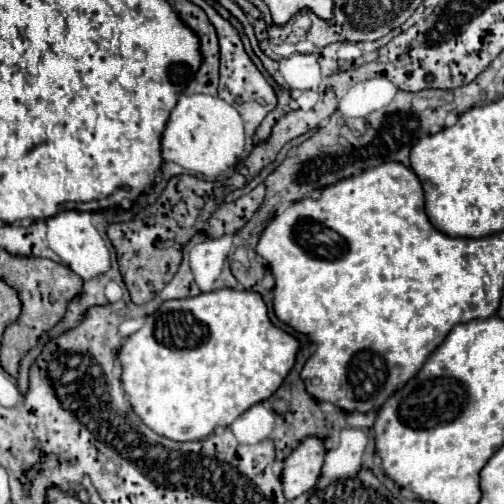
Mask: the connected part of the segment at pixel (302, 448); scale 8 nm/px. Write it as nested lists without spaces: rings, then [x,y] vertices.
[[[319,438],[303,440],[287,458],[281,472],[281,484],[287,500],[301,496],[303,492],[311,490],[323,468],[325,448]]]

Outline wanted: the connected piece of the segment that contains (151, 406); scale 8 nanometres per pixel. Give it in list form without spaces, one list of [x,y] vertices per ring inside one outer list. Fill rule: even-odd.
[[[221,288],[221,290],[215,290],[215,292],[207,292],[207,294],[199,294],[199,296],[193,296],[193,298],[183,298],[183,300],[167,300],[159,306],[157,312],[149,314],[145,318],[145,324],[135,332],[131,334],[125,344],[121,346],[119,350],[119,362],[121,362],[121,368],[123,368],[123,374],[121,374],[121,382],[123,382],[123,390],[125,394],[129,396],[129,402],[135,410],[135,414],[157,434],[165,436],[165,438],[171,438],[171,440],[203,440],[207,438],[215,428],[219,426],[229,426],[239,414],[243,414],[247,408],[251,408],[253,404],[259,404],[261,400],[267,400],[279,386],[281,386],[281,380],[287,376],[287,372],[291,370],[291,366],[295,364],[295,354],[299,350],[299,342],[297,338],[293,338],[291,334],[275,328],[271,322],[269,322],[269,316],[267,316],[267,306],[265,302],[261,300],[261,296],[257,292],[237,292],[237,290],[231,290],[231,288]]]

